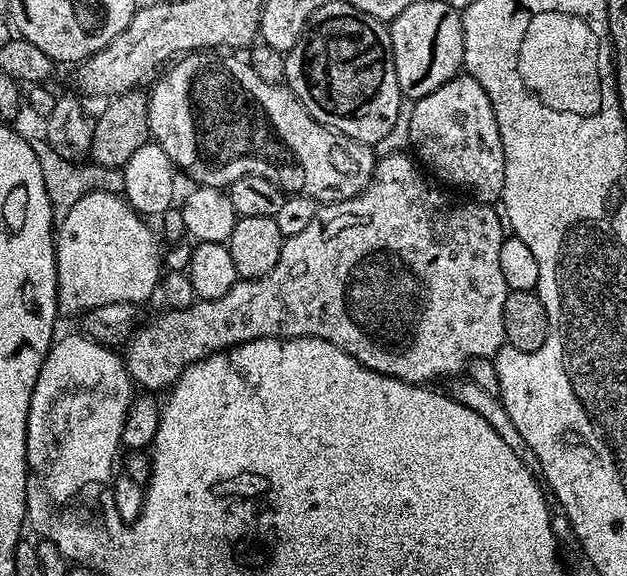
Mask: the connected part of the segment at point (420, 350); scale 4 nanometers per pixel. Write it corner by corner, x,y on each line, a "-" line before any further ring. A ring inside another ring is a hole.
384,154
375,164
374,179
361,194
345,201
322,204
316,210
313,222
305,229
305,233
284,238
281,257
277,257
277,265
268,275
260,279
240,279
233,285
233,289
229,289
229,293
225,293
225,297
217,297
210,301
196,301
182,309
171,309
168,315
159,315
156,319
149,320
147,324
144,322
132,334
129,346
126,348
127,372
138,386
139,383
143,386
140,388
144,392
160,393
159,391
163,390
166,392
175,386
175,382
189,365
215,355
218,351
226,351
228,347
236,347
254,339
300,339
301,337
324,339
337,345
337,349
345,349
345,353
361,361
361,365
377,373
400,379
402,383
420,385
430,384
432,382
430,379
439,379
442,375
455,375
458,371
462,372
471,358
485,359
494,356
495,352
504,346
507,337
505,297
508,290
505,277
501,273
501,245
505,238
505,223
494,206
474,201
462,203
459,199
450,199
446,193
448,194
442,186
436,185
428,178
424,168
410,154

